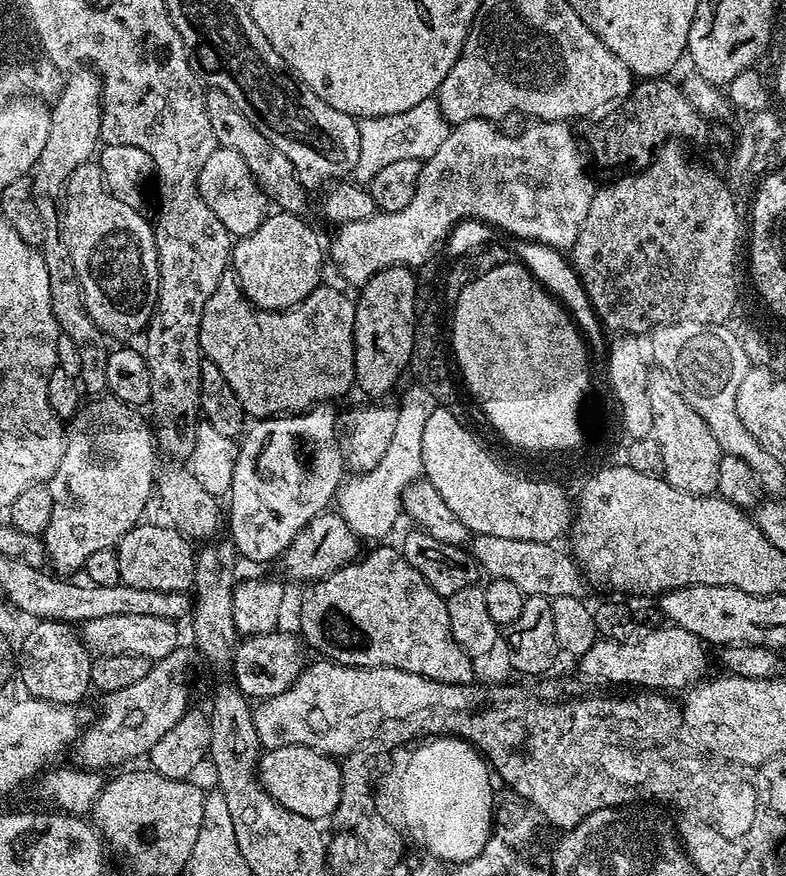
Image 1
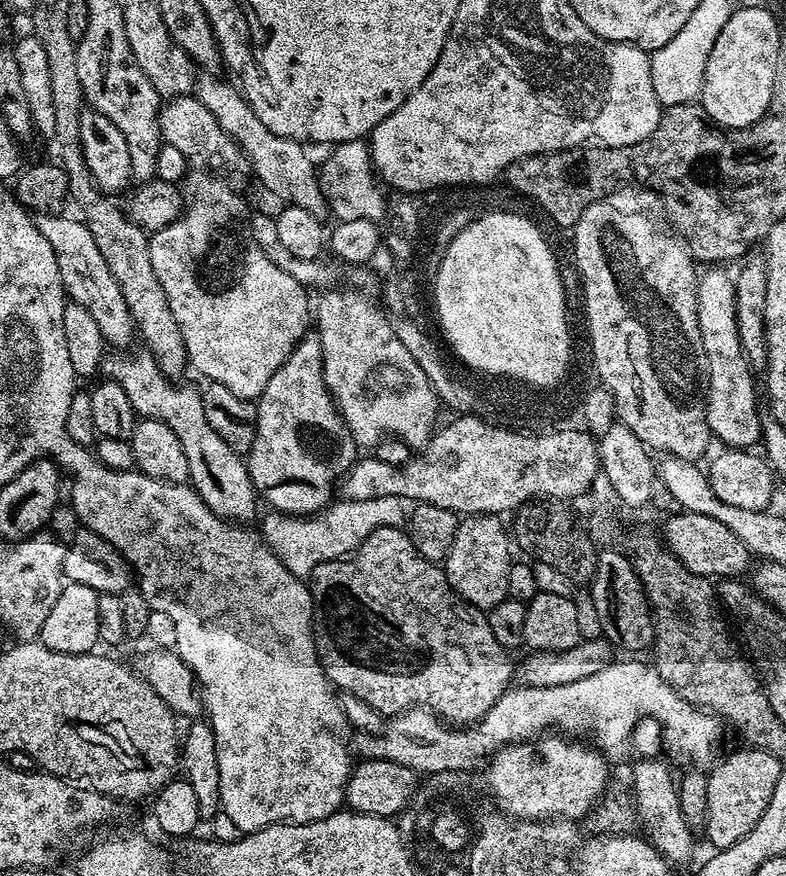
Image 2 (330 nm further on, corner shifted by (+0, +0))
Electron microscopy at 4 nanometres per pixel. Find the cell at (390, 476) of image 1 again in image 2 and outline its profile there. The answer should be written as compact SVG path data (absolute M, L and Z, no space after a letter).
M378 496L372 500L333 502L322 509L321 512L313 512L311 516L287 516L285 512L275 510L268 510L265 513L264 521L262 521L263 516L259 521L259 524L261 523L260 528L258 527L259 535L264 543L268 545L269 550L282 562L282 566L286 566L286 570L290 570L290 574L301 578L311 577L312 571L322 562L330 562L331 560L351 556L359 548L360 543L374 530L398 528L406 520L406 508L399 496Z

